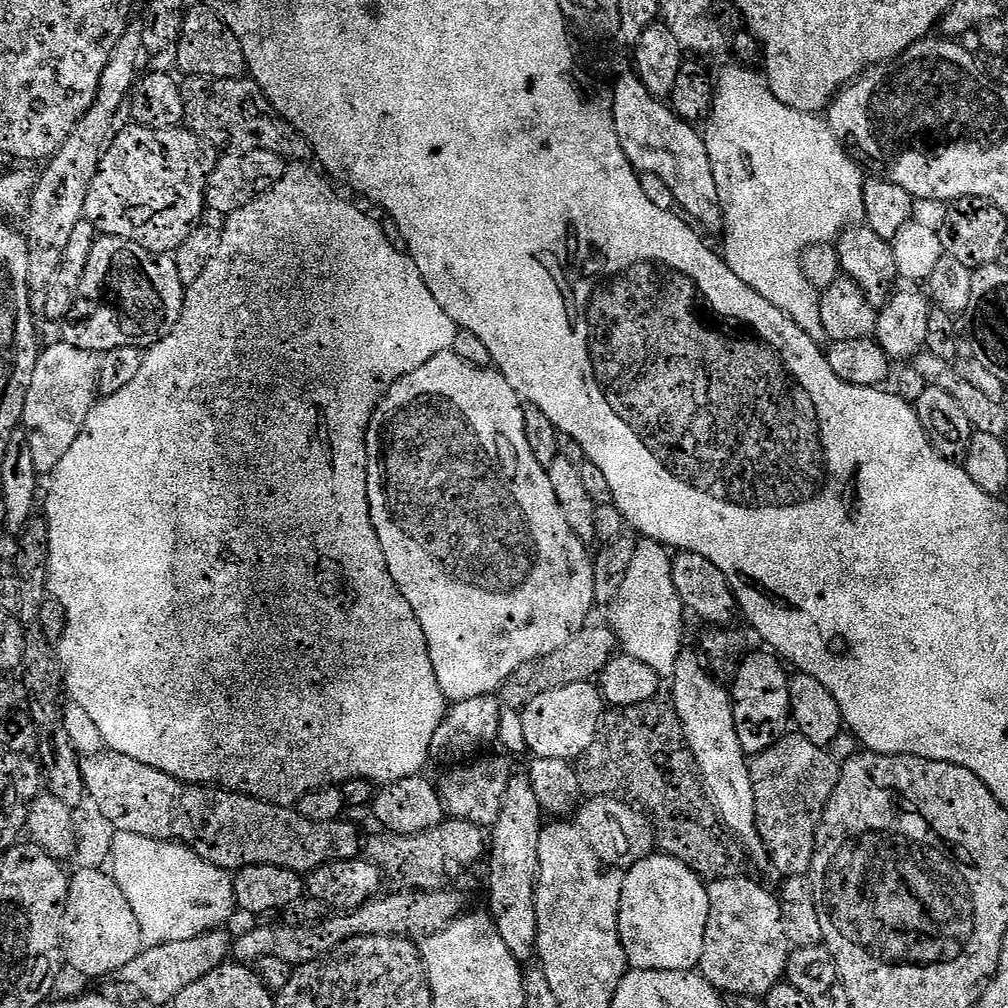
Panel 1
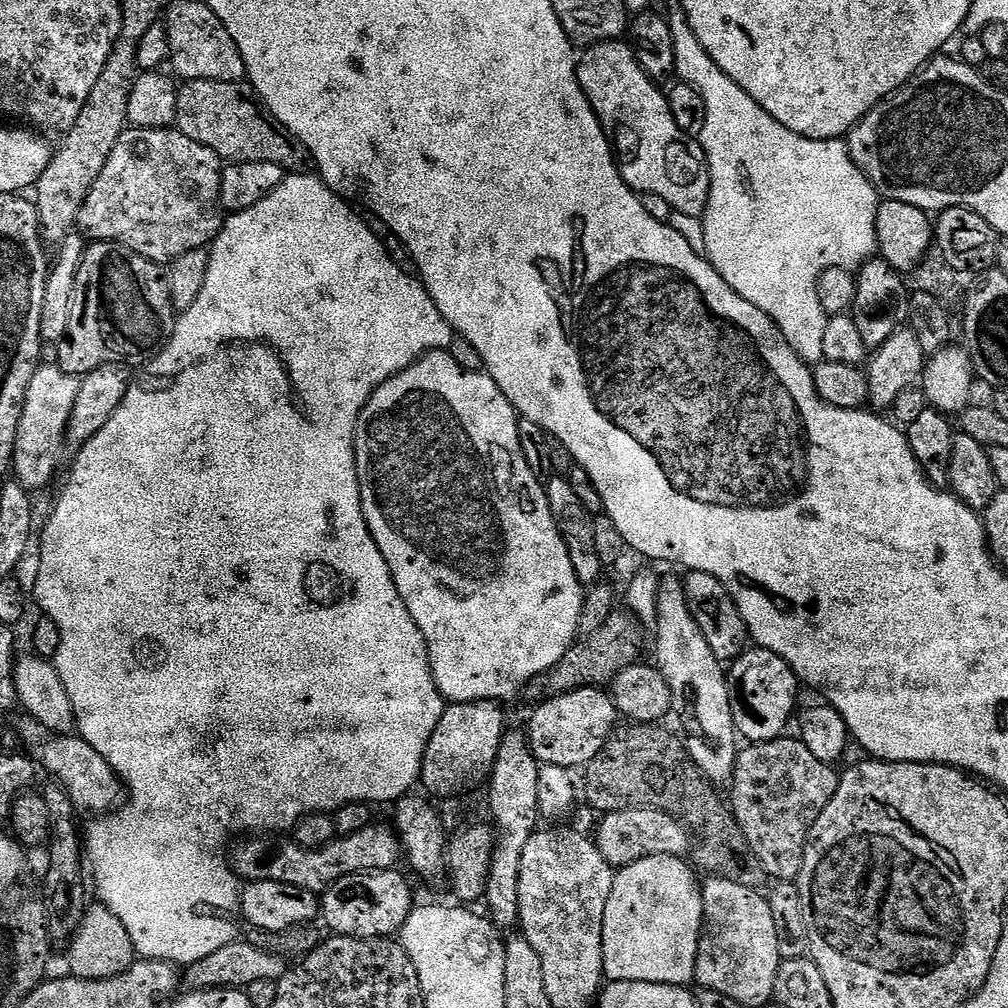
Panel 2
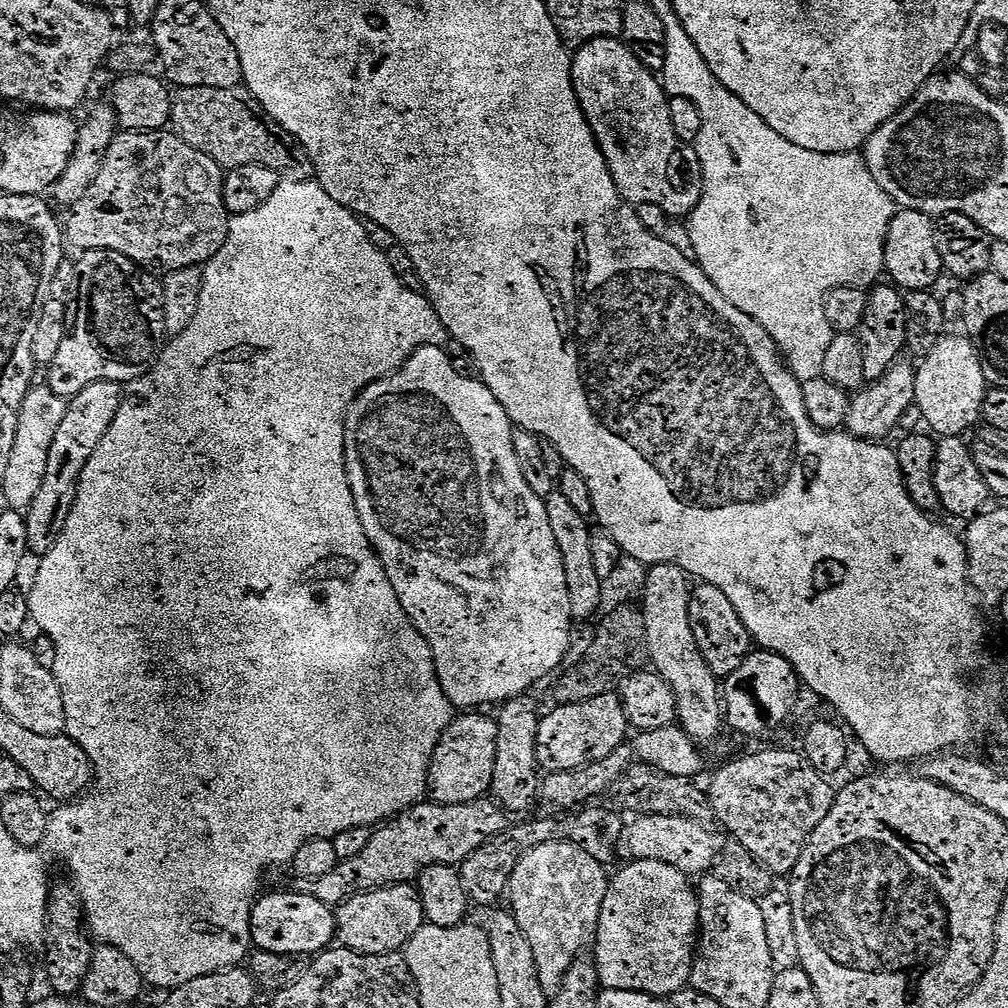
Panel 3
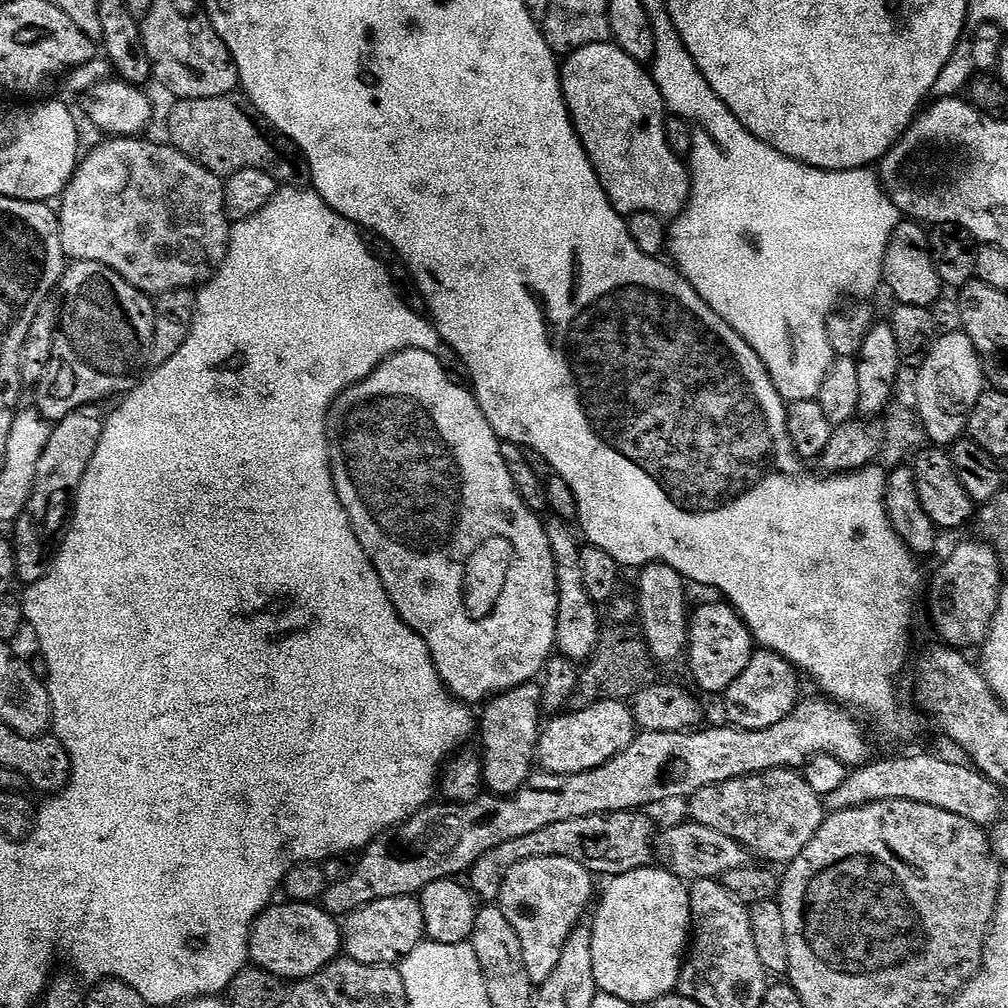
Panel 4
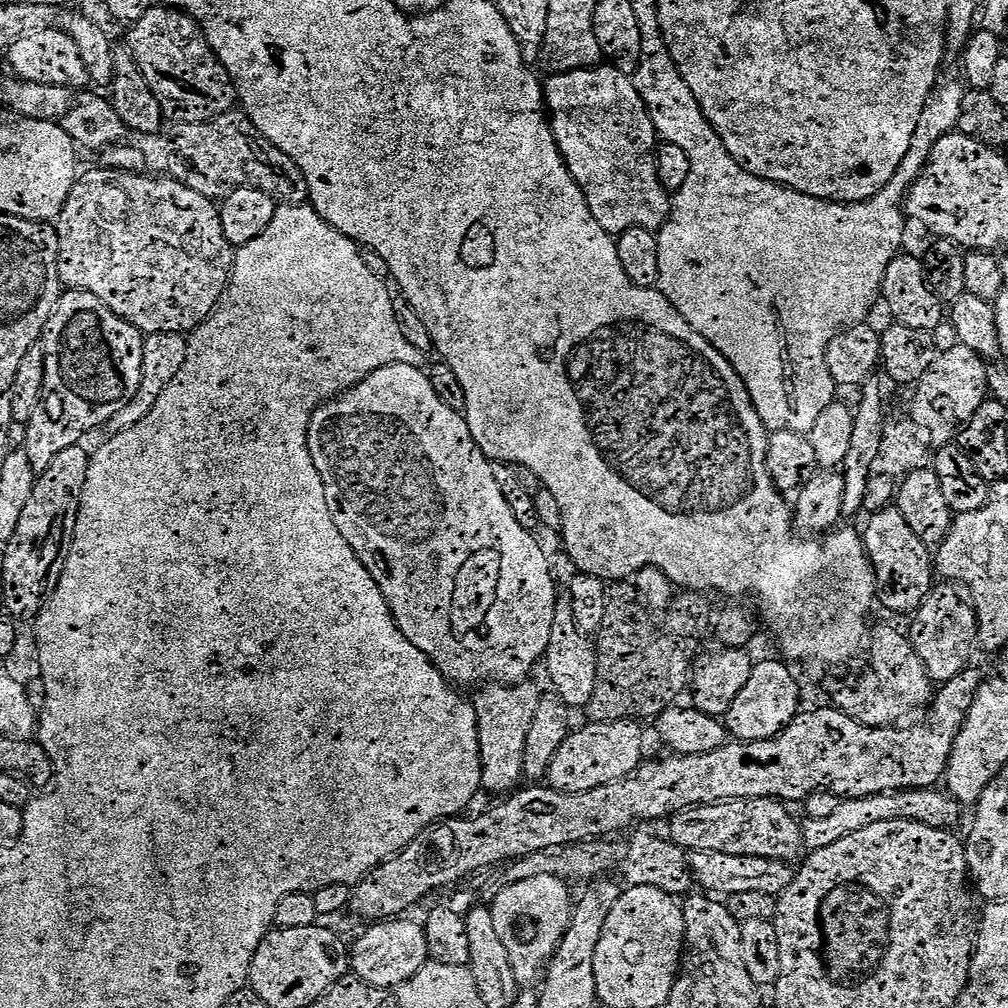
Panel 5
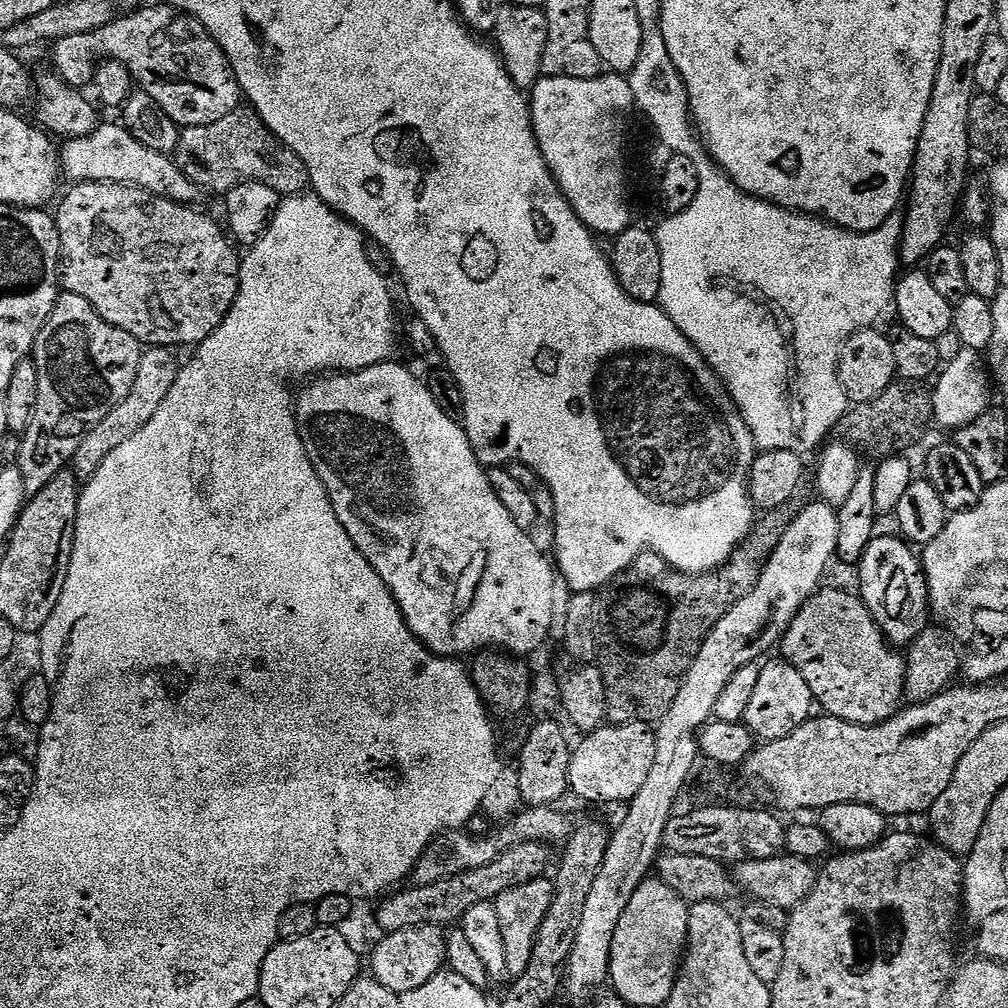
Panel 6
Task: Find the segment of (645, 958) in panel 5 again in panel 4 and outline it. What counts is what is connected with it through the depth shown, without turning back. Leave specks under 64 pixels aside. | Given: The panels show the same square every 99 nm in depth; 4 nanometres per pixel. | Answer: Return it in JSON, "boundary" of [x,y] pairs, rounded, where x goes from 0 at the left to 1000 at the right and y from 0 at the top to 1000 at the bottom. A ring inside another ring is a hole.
{"boundary":[[[644,859],[634,861],[625,867],[606,870],[603,882],[599,885],[599,890],[590,898],[591,910],[585,913],[587,919],[587,945],[589,946],[589,970],[594,983],[601,986],[609,986],[609,990],[617,990],[617,994],[634,994],[643,992],[650,994],[653,990],[664,987],[675,975],[675,961],[678,960],[681,951],[681,941],[685,937],[685,926],[687,924],[687,891],[685,881],[678,873],[674,873],[669,867],[665,867],[658,859]]]}

